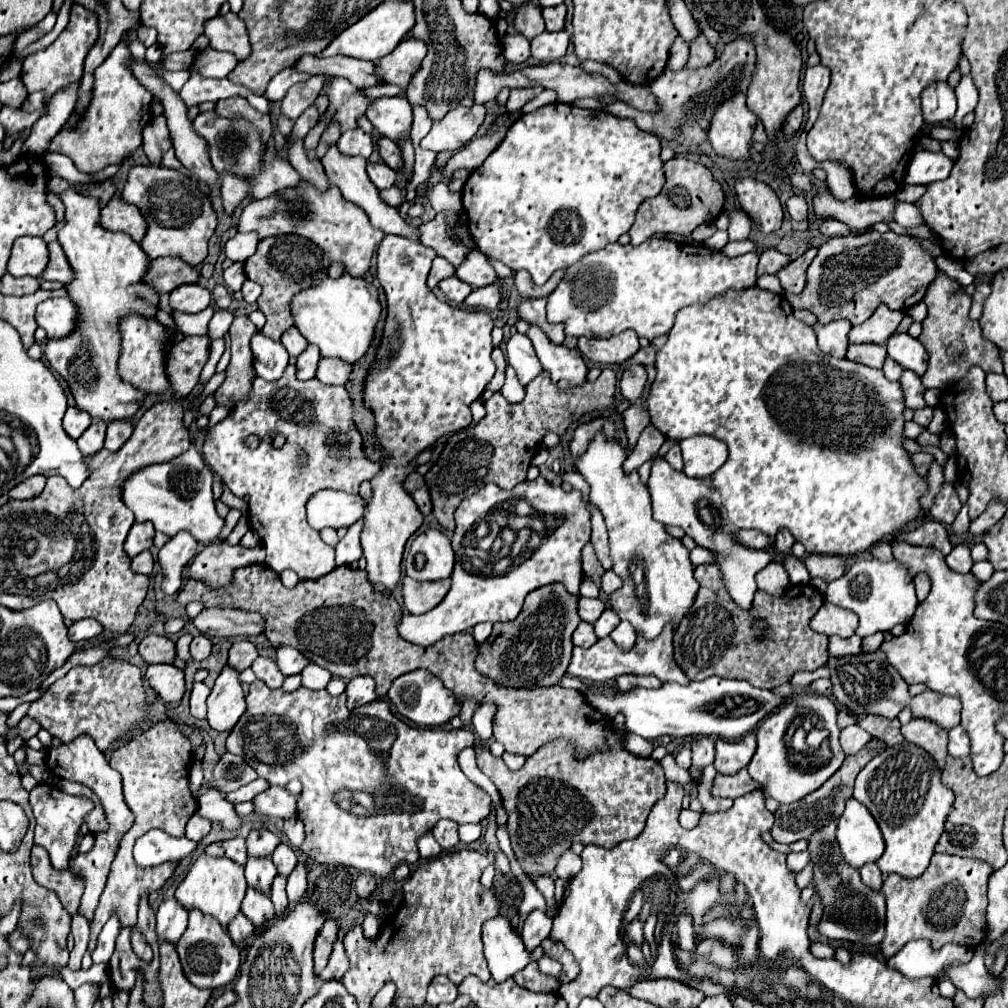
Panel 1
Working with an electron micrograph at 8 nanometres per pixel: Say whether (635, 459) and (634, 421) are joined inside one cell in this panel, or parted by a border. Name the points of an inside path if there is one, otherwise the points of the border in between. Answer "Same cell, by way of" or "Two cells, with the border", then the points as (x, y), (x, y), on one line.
Two cells, with the border (629, 451), (635, 448), (635, 445), (637, 444), (637, 441), (639, 440), (641, 433), (650, 424)

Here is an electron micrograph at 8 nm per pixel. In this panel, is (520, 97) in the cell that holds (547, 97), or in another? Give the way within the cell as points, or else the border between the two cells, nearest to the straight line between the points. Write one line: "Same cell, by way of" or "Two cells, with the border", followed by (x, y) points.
Two cells, with the border (522, 109), (527, 103), (529, 103), (529, 101), (532, 101), (537, 95), (539, 95), (539, 93), (542, 93), (544, 90)

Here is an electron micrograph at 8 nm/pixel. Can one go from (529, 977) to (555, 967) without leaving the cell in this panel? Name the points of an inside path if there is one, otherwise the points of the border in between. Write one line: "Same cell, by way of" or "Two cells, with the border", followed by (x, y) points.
Two cells, with the border (537, 961), (539, 971), (542, 971), (543, 973), (546, 973), (547, 975), (550, 975), (551, 977), (554, 977), (556, 980), (559, 981)

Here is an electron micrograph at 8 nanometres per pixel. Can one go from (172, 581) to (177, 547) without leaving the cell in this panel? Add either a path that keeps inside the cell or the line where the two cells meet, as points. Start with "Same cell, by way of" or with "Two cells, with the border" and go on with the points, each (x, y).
Same cell, by way of (169, 564)

